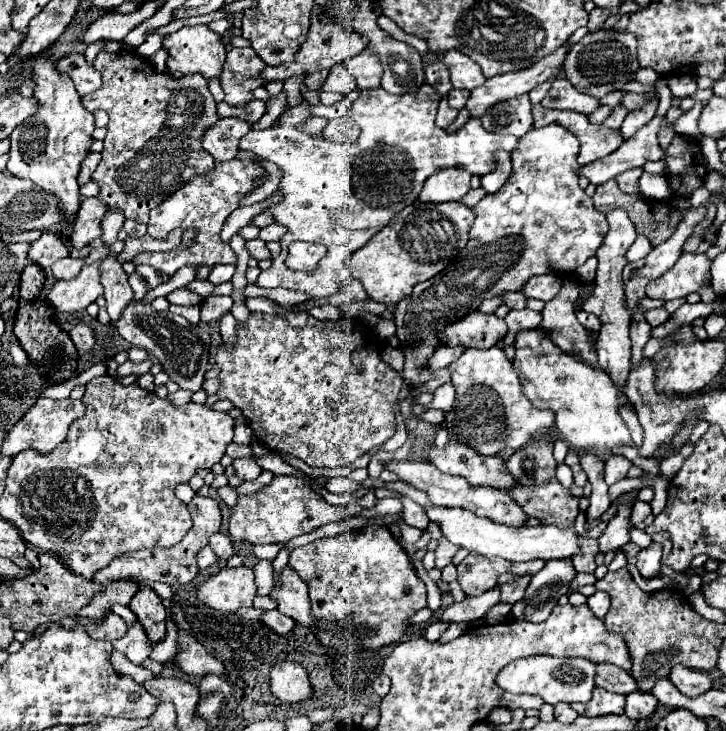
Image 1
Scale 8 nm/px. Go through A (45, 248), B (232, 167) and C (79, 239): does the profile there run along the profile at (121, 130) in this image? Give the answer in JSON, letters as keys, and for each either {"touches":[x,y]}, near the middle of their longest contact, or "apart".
{"A":"apart","B":{"touches":[178,189]},"C":{"touches":[103,201]}}

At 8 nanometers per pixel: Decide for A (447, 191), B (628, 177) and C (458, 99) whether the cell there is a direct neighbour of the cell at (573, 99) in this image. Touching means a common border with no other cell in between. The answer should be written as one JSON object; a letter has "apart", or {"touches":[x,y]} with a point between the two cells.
{"A":"apart","B":"apart","C":"apart"}

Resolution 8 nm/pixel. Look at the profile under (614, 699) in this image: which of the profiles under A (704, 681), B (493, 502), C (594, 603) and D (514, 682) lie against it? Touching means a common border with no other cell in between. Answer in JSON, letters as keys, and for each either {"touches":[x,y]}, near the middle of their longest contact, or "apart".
{"A":"apart","B":"apart","C":"apart","D":{"touches":[585,701]}}

